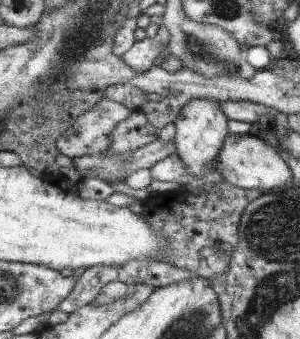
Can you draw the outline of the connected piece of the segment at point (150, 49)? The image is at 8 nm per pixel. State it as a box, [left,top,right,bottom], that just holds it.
[121,25,170,73]

